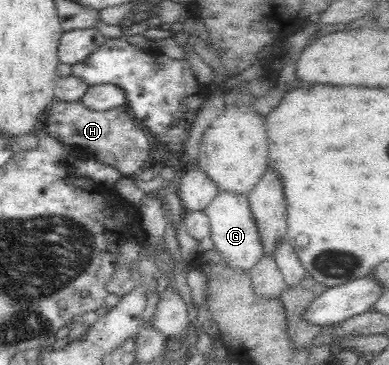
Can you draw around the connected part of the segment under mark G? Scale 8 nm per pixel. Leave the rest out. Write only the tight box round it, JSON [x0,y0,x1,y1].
[204,190,263,273]

